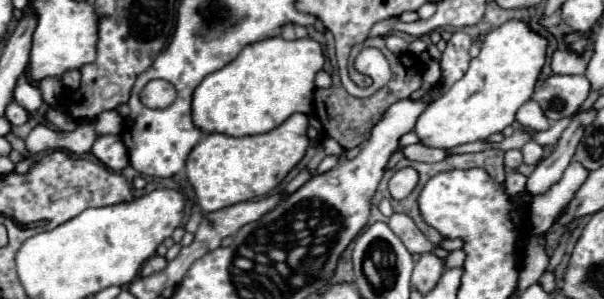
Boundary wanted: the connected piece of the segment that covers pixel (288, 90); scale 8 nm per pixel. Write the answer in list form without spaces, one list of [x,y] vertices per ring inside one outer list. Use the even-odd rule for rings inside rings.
[[[279,36],[259,40],[241,50],[241,54],[229,62],[225,68],[209,74],[193,92],[193,122],[203,132],[221,132],[227,136],[249,136],[263,134],[279,124],[283,124],[291,114],[311,114],[313,110],[313,92],[315,92],[315,76],[323,70],[325,56],[319,42],[313,38],[299,40],[283,40]]]

